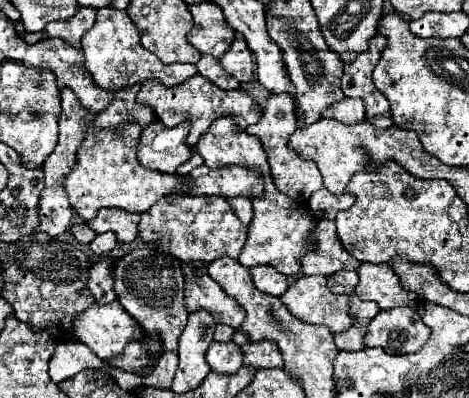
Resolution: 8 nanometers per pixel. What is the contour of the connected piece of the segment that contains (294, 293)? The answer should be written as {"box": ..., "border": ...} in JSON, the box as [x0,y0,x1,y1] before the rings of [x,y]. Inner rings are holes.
{"box":[281,276,353,332],"border":[[[325,276],[297,278],[281,296],[281,302],[301,322],[323,324],[331,332],[353,326],[353,316],[347,314],[349,294],[333,294],[325,284]]]}

